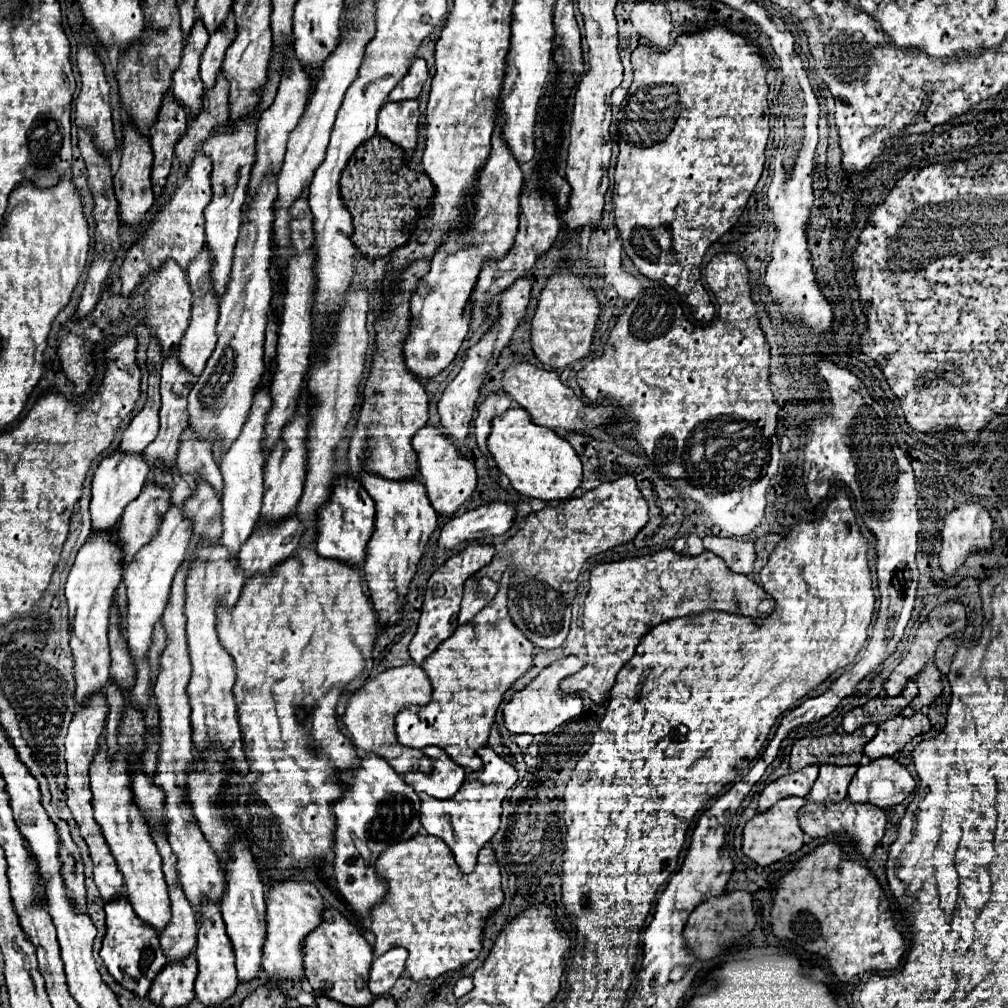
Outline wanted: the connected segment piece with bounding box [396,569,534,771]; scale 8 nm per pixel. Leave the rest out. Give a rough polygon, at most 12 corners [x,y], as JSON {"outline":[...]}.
{"outline":[[496,597],[422,665],[428,707],[396,715],[400,743],[484,767],[502,695],[534,645]]}

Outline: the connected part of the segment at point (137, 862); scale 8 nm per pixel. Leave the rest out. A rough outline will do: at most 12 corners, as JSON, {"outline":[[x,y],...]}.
{"outline":[[126,703],[120,751],[90,767],[94,819],[134,913],[170,919],[158,849],[132,807],[124,751],[140,751],[142,711]]}

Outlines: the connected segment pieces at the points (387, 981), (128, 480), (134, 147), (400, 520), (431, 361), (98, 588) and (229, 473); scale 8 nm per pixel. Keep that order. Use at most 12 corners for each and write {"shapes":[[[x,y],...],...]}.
{"shapes":[[[392,947],[372,961],[368,987],[382,995],[404,971],[408,951]],[[140,455],[100,461],[90,501],[94,533],[112,533],[140,495]],[[126,127],[114,175],[120,221],[138,227],[154,203],[152,147]],[[360,471],[376,503],[364,565],[392,625],[438,513],[418,479]],[[502,139],[480,173],[476,223],[448,235],[412,295],[404,359],[452,363],[482,265],[514,245],[524,175]],[[88,539],[66,581],[78,703],[110,681],[120,581],[108,539]],[[256,391],[248,423],[220,461],[222,539],[234,555],[262,503],[260,435],[270,393]]]}

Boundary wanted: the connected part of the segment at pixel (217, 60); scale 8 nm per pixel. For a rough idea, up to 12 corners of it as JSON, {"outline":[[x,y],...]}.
{"outline":[[232,15],[202,53],[204,89],[216,85],[226,49],[236,37]]}

